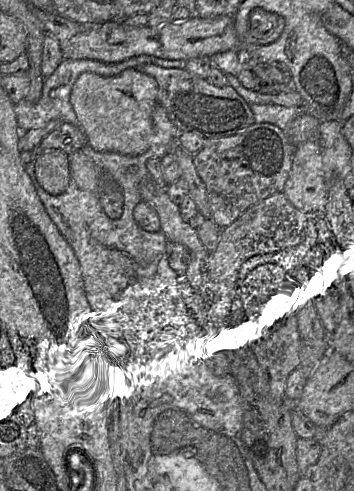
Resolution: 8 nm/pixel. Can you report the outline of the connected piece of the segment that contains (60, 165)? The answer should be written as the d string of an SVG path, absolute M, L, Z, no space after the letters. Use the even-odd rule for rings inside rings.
M44 149L37 158L31 177L36 189L41 187L50 195L61 195L72 180L69 154L60 149Z

